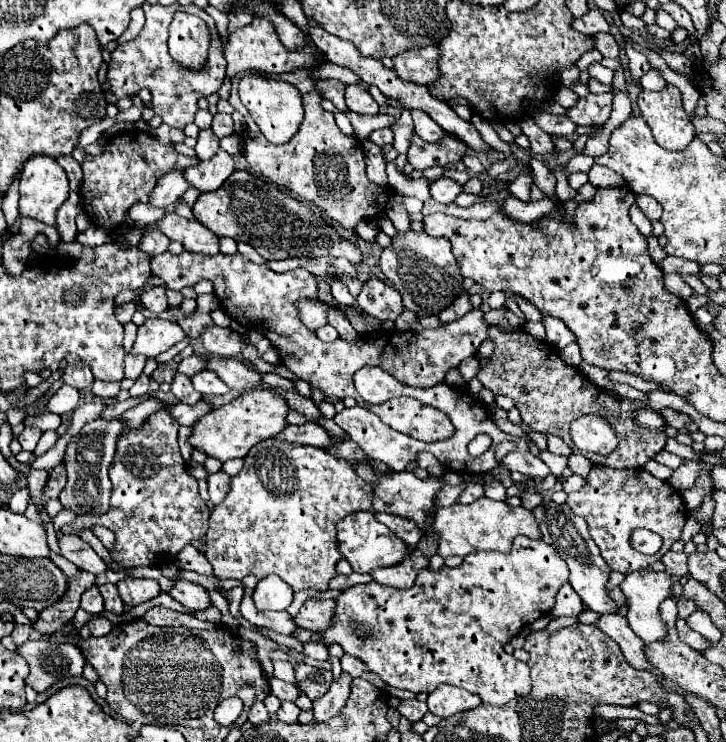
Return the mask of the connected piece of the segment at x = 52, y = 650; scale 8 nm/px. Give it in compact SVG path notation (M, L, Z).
M45 640L25 642L17 652L27 660L31 672L27 684L35 692L45 692L49 686L63 678L83 674L85 658L73 644L53 644Z

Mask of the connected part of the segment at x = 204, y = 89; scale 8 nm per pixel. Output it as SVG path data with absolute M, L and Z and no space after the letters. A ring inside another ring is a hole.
M143 4L145 10L145 26L139 32L137 38L133 38L131 42L121 44L117 50L111 52L111 62L109 62L109 70L107 70L107 82L111 92L107 94L103 90L105 102L109 98L107 104L117 104L121 98L133 98L141 88L149 88L153 94L153 110L155 114L159 114L163 120L167 120L169 126L173 128L185 128L187 124L193 122L193 116L197 112L197 100L199 98L207 98L209 94L215 94L225 78L225 58L219 52L219 32L215 28L213 18L195 5L181 6L179 4L171 4L171 6L161 6L161 4ZM175 12L187 12L193 16L199 16L201 20L207 22L209 30L211 30L211 54L209 54L209 62L205 66L205 70L199 72L191 72L185 70L181 66L177 66L169 52L167 52L167 36L169 36L169 24L173 20Z

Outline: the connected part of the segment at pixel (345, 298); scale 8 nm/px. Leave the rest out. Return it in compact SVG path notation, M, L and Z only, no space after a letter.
M335 278L333 282L331 282L331 294L333 294L333 298L339 302L339 304L347 304L347 306L355 306L355 296L351 296L349 294L349 290L347 290L347 286L345 286L345 282L343 280L339 280L339 278Z

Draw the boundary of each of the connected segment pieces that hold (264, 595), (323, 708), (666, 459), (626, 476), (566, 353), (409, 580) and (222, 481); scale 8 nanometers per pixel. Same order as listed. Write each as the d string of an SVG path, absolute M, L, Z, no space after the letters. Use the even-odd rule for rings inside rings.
M267 576L259 580L253 590L253 602L257 610L287 610L293 602L293 590L277 576Z
M341 674L339 680L333 680L327 694L323 694L321 698L317 698L313 702L313 720L315 722L327 722L335 714L339 714L347 702L347 698L349 698L349 688L351 688L351 676L349 674Z
M661 450L661 452L655 456L655 460L661 462L661 464L665 464L665 466L669 466L669 468L679 468L679 464L683 462L679 456L675 456L675 454L667 452L667 450Z
M593 466L593 470L585 478L585 486L567 496L567 506L581 516L591 532L591 538L601 550L603 560L611 570L631 574L649 564L661 560L665 552L669 552L671 544L679 540L681 528L687 520L687 508L681 500L681 494L663 480L657 480L647 470L613 470L607 466ZM637 528L647 528L663 538L663 546L654 555L641 554L631 548L629 536Z
M573 342L573 344L569 344L567 348L563 348L561 350L561 358L563 358L563 362L565 364L569 364L569 366L577 366L579 368L579 364L581 364L581 354L579 354L579 346Z
M409 548L409 554L403 562L387 568L377 568L371 572L371 578L383 586L393 586L393 588L409 588L415 584L419 568L427 568L429 560L421 550Z
M217 472L217 474L211 474L211 476L207 478L207 482L209 482L209 498L211 498L211 502L213 502L215 506L221 504L223 498L227 496L227 492L229 492L229 482L231 482L231 478L229 478L225 472Z

